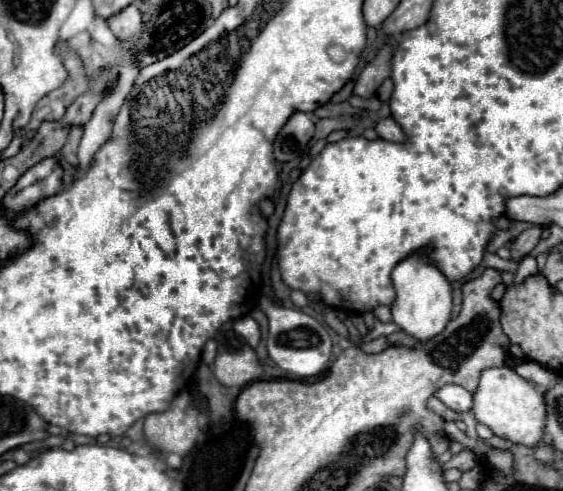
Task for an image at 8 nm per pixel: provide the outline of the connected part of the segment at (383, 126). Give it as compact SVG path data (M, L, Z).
M388 117L386 119L378 119L376 125L374 125L374 129L386 141L394 141L394 143L404 143L406 141L406 135L404 135L402 127L392 117L390 119Z

